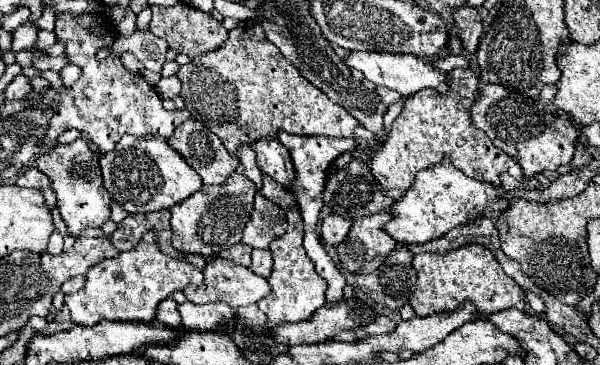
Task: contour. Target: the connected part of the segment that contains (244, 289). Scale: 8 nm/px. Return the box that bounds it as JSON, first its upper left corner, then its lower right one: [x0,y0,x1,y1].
[185,257,271,309]

